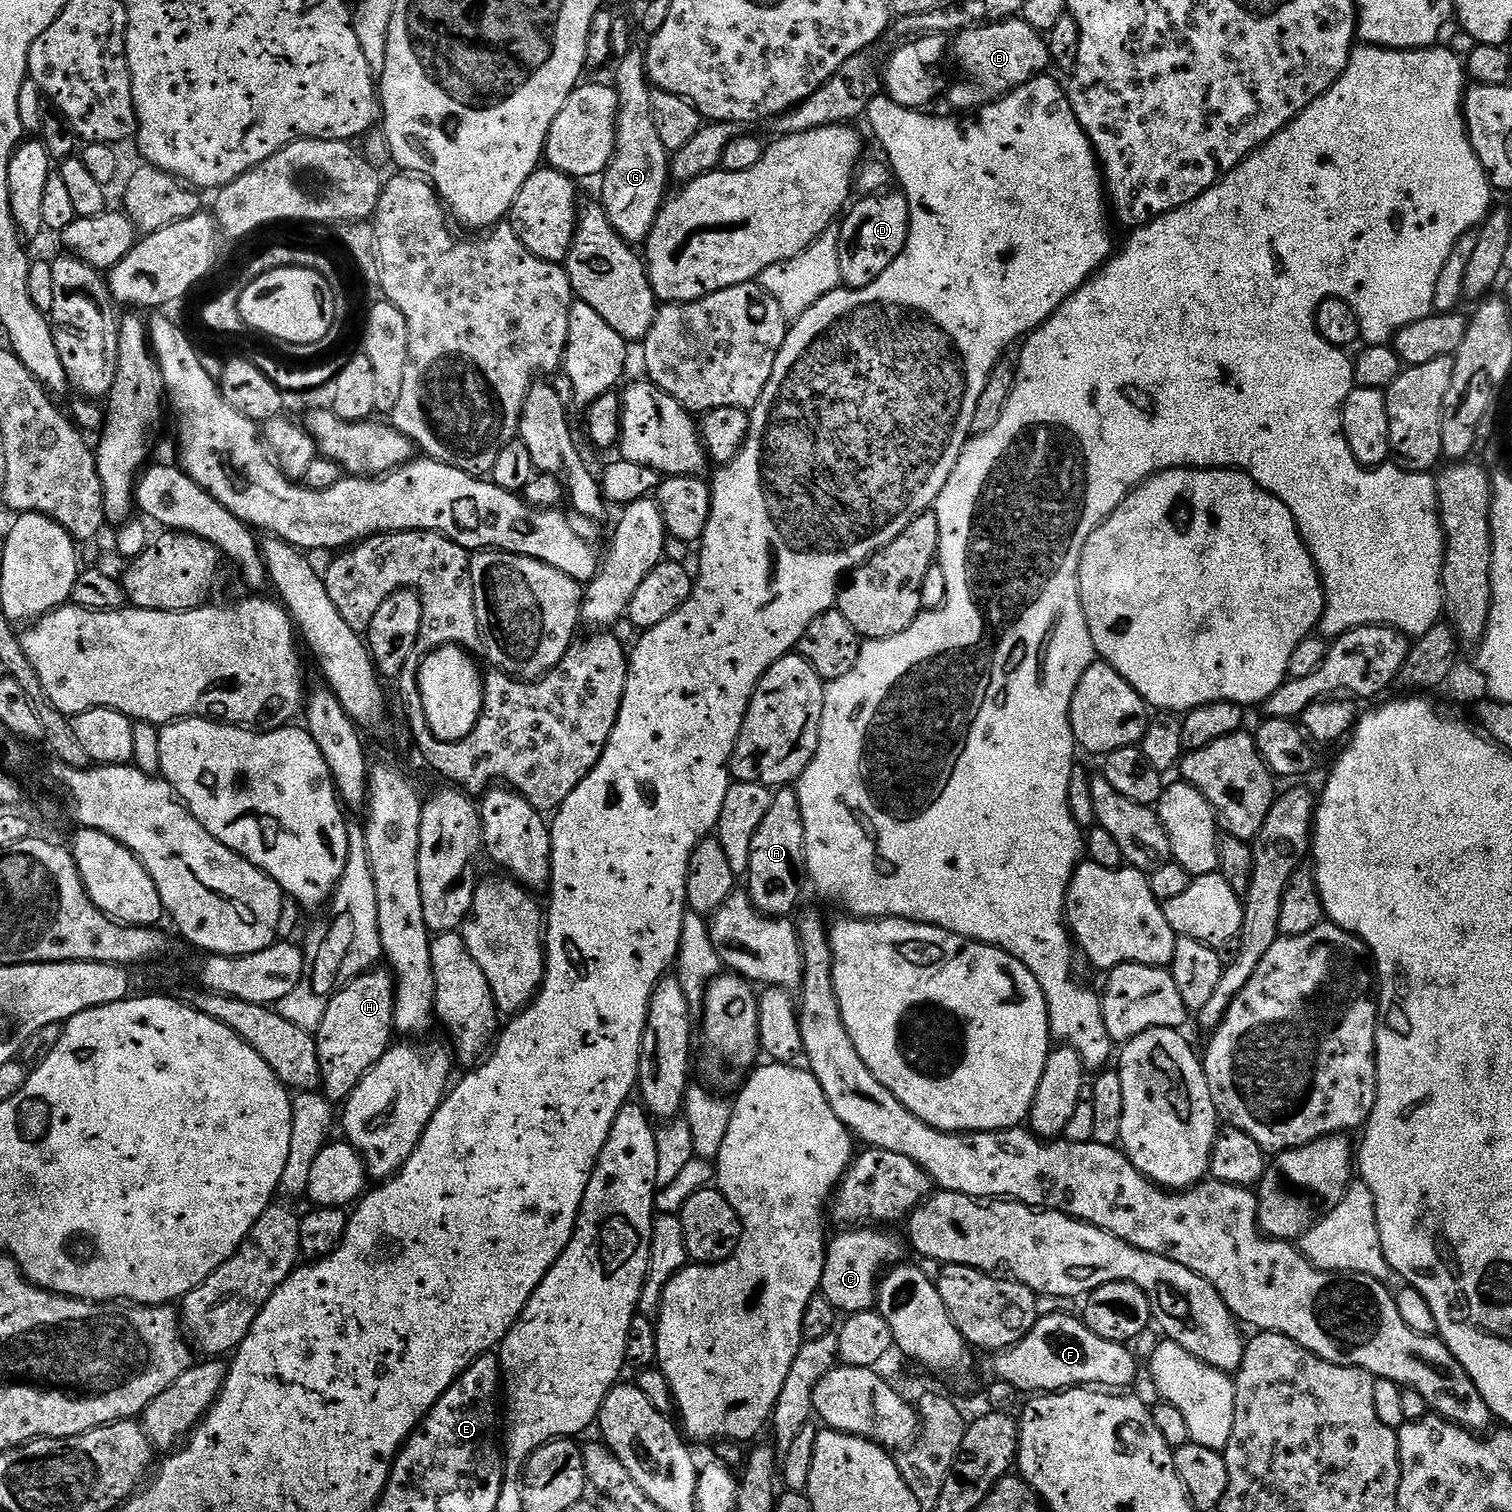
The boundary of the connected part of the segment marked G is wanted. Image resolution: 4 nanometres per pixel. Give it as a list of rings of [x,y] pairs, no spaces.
[[[631,50],[619,57],[617,64],[620,65],[616,68],[614,87],[620,99],[620,105],[616,110],[616,149],[612,155],[612,161],[608,163],[608,168],[602,173],[602,179],[599,181],[601,184],[598,200],[603,204],[610,226],[616,231],[617,236],[625,244],[640,246],[647,241],[656,221],[656,215],[664,205],[666,193],[669,191],[667,188],[668,184],[670,185],[670,153],[666,150],[666,146],[662,146],[658,138],[658,130],[654,127],[654,118],[650,114],[652,88],[646,71],[645,53]]]

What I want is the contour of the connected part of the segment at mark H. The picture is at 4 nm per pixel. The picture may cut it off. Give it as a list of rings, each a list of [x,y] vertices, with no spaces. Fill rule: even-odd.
[[[380,971],[363,972],[334,993],[314,1033],[320,1063],[320,1088],[325,1099],[333,1105],[343,1105],[354,1086],[362,1082],[364,1075],[378,1063],[382,1054],[388,1052],[393,1043],[396,982],[391,971]]]

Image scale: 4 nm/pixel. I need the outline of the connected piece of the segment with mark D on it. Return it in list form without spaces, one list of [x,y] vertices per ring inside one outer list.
[[[885,190],[878,196],[857,199],[857,204],[853,203],[839,221],[838,270],[841,285],[845,288],[870,286],[870,282],[874,282],[874,278],[878,278],[886,266],[893,264],[906,246],[908,200],[899,191],[892,191]]]

